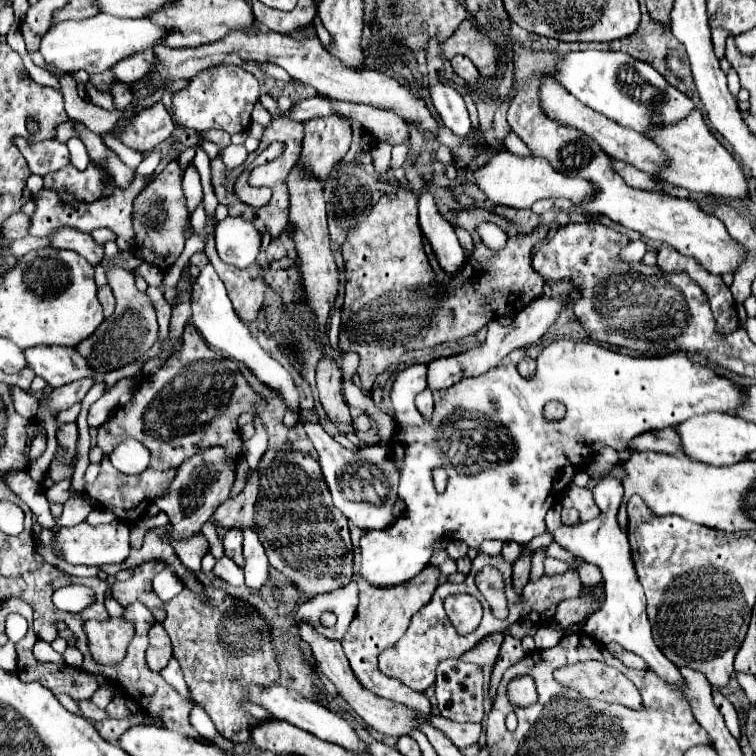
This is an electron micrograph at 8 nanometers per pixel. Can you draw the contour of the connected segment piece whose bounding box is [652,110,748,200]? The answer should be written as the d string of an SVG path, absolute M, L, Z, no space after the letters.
M700 110L692 112L678 126L660 126L660 130L652 130L652 140L672 158L672 170L664 174L664 182L672 186L686 188L692 198L696 196L716 196L716 198L732 198L744 200L748 198L748 180L744 176L738 160L716 140L716 136L706 126L704 114Z

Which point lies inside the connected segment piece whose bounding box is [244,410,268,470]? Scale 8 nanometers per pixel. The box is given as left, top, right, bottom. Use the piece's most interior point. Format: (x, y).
(254, 448)

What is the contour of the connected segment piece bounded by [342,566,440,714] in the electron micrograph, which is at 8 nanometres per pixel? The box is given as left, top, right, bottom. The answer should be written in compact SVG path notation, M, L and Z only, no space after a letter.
M426 566L416 578L408 580L404 586L392 586L392 590L376 590L374 586L360 588L360 604L358 612L348 628L348 632L342 638L342 648L348 656L348 662L352 666L352 672L356 674L358 682L370 690L376 696L394 700L394 702L404 702L408 706L416 706L422 714L430 714L430 702L422 692L416 692L408 686L404 686L400 680L388 678L386 674L380 672L378 668L378 656L384 648L396 644L404 632L408 630L412 614L416 614L424 604L430 602L436 586L438 586L438 568Z

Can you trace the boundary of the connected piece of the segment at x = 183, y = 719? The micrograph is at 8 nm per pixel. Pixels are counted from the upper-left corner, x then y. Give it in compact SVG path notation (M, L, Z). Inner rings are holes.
M135 602L132 605L126 607L124 618L130 622L136 624L136 630L138 630L138 636L132 640L130 648L128 648L128 654L124 658L124 662L120 666L96 666L96 662L92 662L92 658L84 658L84 670L86 672L92 672L92 674L102 674L106 676L112 684L116 684L126 696L130 696L132 700L140 702L140 706L148 712L148 716L154 718L154 724L160 726L160 728L166 728L166 730L180 730L180 732L186 732L186 734L192 734L192 736L198 736L198 732L190 726L190 710L192 710L192 702L188 698L182 698L170 684L164 682L164 678L160 674L152 674L146 666L146 660L144 660L144 652L148 648L148 630L152 628L154 624L154 618L150 614L150 610L140 602Z

